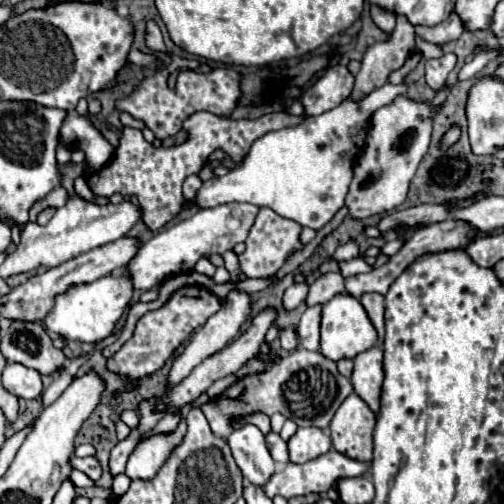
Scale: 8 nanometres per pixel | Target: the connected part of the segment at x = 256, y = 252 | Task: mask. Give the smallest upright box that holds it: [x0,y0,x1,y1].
[239,209,303,277]

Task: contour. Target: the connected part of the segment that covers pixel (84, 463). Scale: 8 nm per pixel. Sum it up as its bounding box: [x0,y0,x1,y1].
[71,457,101,481]

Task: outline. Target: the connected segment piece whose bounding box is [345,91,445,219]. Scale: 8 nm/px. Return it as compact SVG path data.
M443 91L437 93L435 101L415 101L407 95L397 95L397 99L391 105L385 105L375 111L367 143L361 151L361 157L357 159L355 177L345 199L349 217L365 219L371 215L383 215L387 211L397 209L405 201L409 181L413 179L429 147L435 107L441 105L443 101L445 101Z

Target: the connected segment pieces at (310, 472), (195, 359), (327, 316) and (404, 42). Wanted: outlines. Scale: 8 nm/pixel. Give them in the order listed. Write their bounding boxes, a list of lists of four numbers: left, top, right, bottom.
[[263,449,367,499],[169,289,251,387],[321,293,377,361],[353,15,415,99]]

